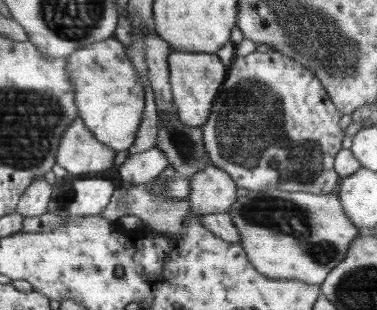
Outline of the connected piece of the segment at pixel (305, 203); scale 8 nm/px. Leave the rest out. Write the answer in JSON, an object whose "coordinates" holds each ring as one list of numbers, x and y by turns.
{"coordinates":[[276,187,262,191,250,191,240,196,230,208,234,225,240,230,241,245,246,250,248,261,264,276,273,280,298,280,308,285,321,286,327,273,339,264,347,253,351,242,361,231,348,221,340,206,339,198,330,193,308,193]]}

